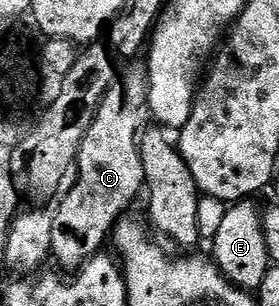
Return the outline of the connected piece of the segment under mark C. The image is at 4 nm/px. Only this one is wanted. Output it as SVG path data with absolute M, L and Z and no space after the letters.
M141 66L138 67L132 68L127 75L125 72L120 82L110 87L100 101L96 117L80 141L74 184L72 179L70 192L68 187L61 196L63 199L58 211L53 212L50 255L63 267L63 272L73 273L99 254L114 219L120 218L122 211L129 209L130 202L138 194L143 194L146 178L138 144L147 126L146 119L148 123L151 114L150 108L146 106L146 72Z

